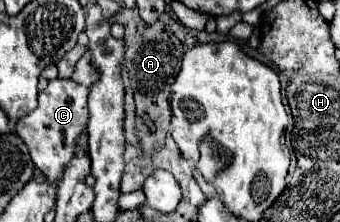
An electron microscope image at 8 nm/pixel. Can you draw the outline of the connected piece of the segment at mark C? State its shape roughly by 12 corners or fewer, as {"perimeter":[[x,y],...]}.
{"perimeter":[[52,80],[16,134],[52,182],[88,124],[88,90]]}

